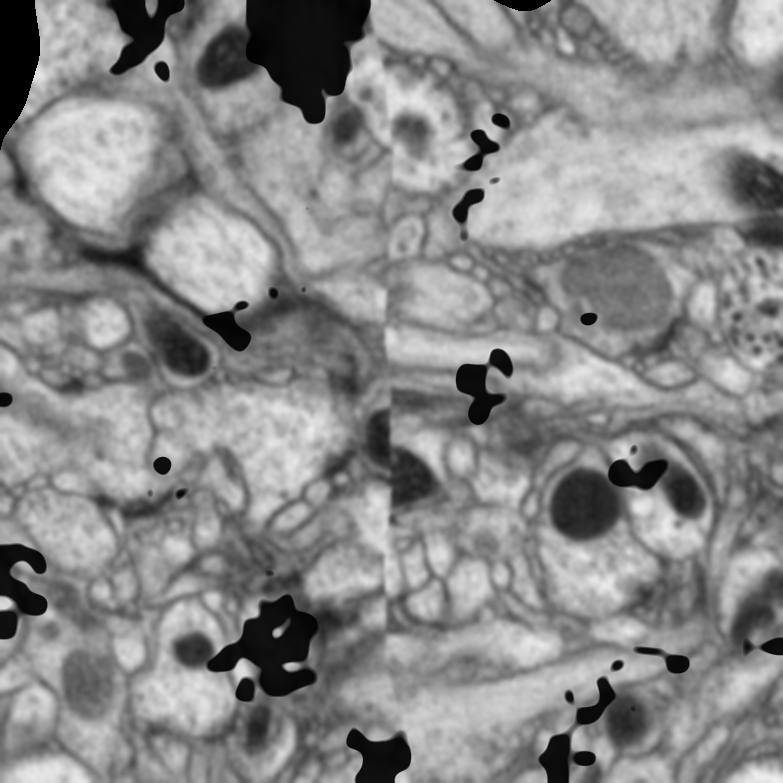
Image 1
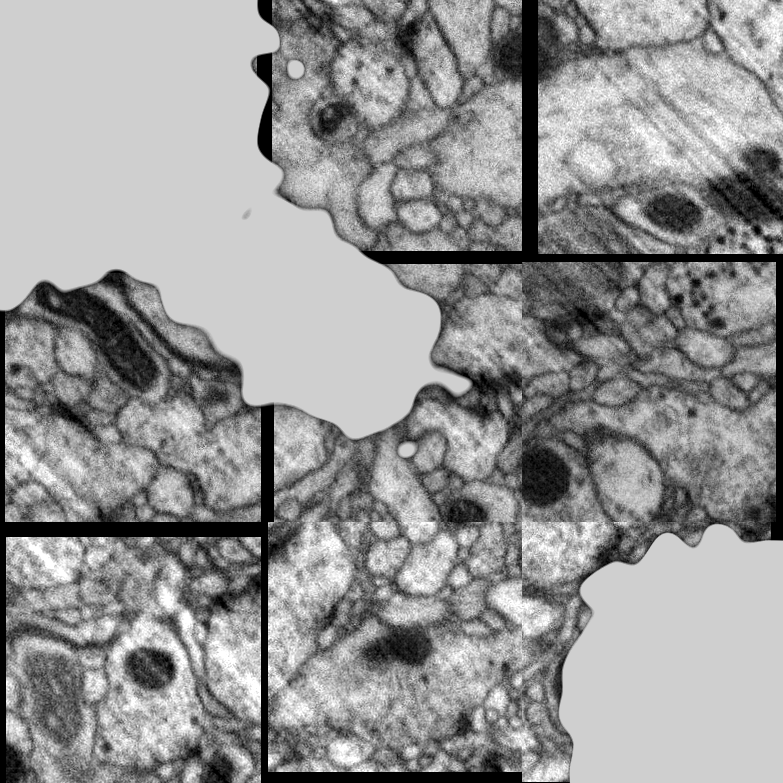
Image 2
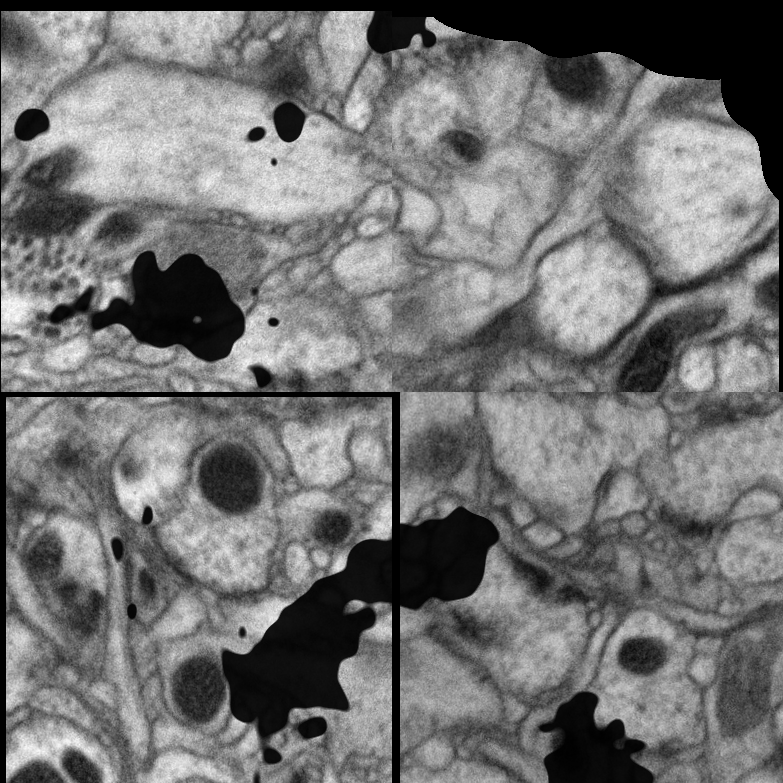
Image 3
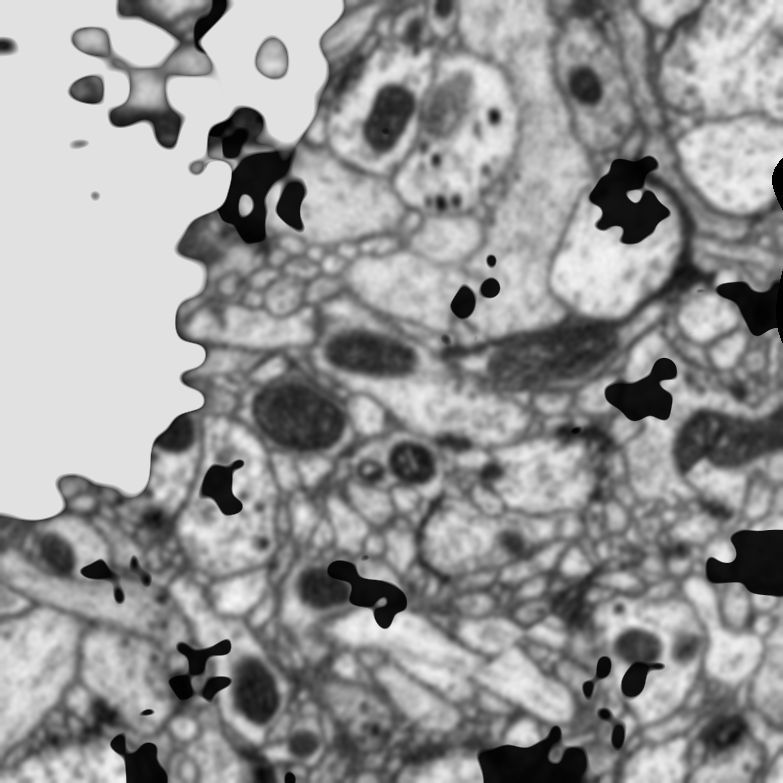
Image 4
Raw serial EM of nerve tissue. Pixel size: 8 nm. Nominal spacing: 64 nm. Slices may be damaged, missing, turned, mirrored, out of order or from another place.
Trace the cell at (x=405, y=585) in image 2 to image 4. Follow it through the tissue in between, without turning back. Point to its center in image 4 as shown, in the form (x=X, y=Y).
(x=350, y=527)

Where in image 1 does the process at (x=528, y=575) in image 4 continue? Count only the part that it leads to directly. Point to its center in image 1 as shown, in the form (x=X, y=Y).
(x=292, y=516)

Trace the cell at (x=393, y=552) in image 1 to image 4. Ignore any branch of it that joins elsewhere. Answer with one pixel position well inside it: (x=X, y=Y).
(x=460, y=537)

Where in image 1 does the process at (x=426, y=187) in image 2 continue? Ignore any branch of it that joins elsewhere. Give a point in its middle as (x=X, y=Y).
(x=441, y=240)

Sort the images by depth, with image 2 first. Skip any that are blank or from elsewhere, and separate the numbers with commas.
2, 3, 1, 4

